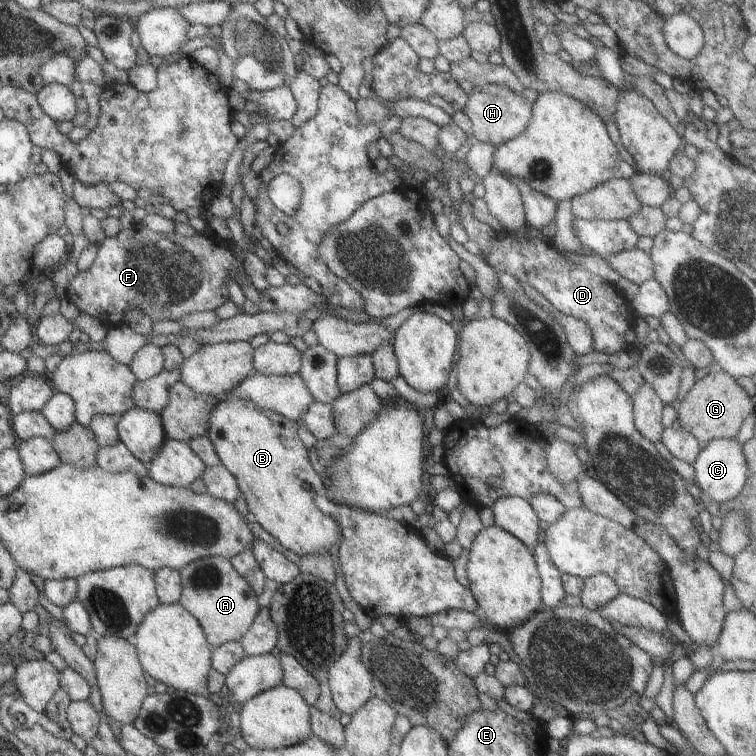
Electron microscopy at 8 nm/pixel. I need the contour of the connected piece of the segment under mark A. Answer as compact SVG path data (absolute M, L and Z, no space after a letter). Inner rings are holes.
M209 555L178 569L182 591L178 603L200 624L211 648L227 641L237 641L257 616L257 595L222 556Z

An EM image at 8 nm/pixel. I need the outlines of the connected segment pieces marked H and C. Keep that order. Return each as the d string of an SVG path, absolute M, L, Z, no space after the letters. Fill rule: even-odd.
M498 84L472 86L466 94L461 112L469 119L470 140L491 143L493 146L517 136L527 126L532 113L532 102L514 93L509 87Z
M735 438L711 439L697 453L691 466L694 470L694 483L702 490L702 495L718 504L737 496L749 475L742 446Z

